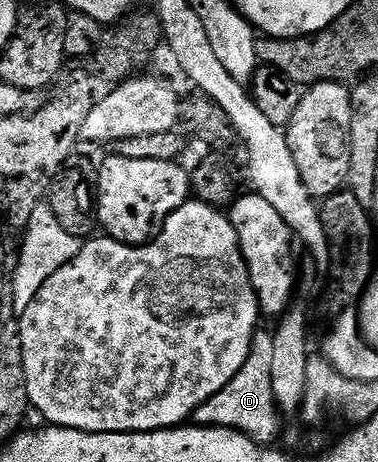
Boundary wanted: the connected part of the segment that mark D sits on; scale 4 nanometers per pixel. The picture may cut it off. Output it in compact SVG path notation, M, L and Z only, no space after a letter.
M256 330L255 340L251 346L249 357L245 365L241 365L241 373L221 389L205 405L201 405L195 410L193 419L200 427L228 427L234 431L239 431L243 435L248 435L257 443L264 445L274 444L275 438L279 435L279 419L281 412L276 407L273 382L272 382L272 362L273 362L273 341L274 337L270 330Z

